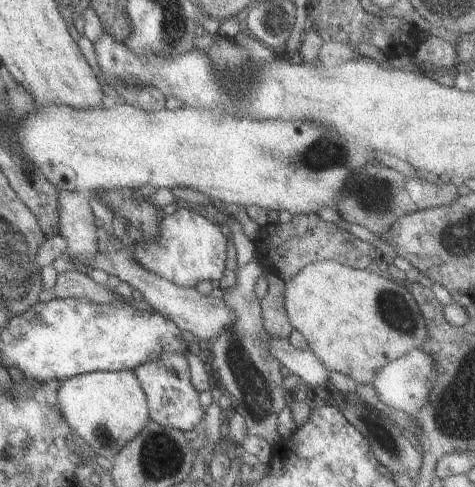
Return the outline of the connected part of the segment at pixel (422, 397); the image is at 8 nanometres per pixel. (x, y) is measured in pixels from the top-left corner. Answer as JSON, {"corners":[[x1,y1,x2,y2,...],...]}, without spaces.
{"corners":[[416,349,408,352,407,355,401,356,400,360,388,362,384,368,378,370,378,374,374,376,370,386,374,388,374,394,380,402,384,402,390,408,404,410,404,412,413,415,428,402,434,382,436,382,434,360,426,352]]}

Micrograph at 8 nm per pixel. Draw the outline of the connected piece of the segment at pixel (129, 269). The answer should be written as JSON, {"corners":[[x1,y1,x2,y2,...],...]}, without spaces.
{"corners":[[134,243,121,250,110,248,108,252,97,251,94,258,90,260,90,271,98,268,110,276,116,276,128,284,133,291,139,291,142,294,142,302,146,305,150,304,152,311,170,318,180,330,188,330,201,340,211,341,218,338,224,328,230,328,236,322,234,312,224,304,224,300,215,298,213,295,203,295,195,287,176,286,176,284,152,274,150,270,144,270,140,264,134,262,132,248,134,248]]}

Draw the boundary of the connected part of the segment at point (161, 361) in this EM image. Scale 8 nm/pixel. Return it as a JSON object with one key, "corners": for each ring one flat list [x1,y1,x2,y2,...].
{"corners":[[160,352,160,356,140,364,133,372,146,394,150,419,162,426,181,431,194,430,202,424,205,411,198,398,199,392,192,384,188,360,184,354]]}

